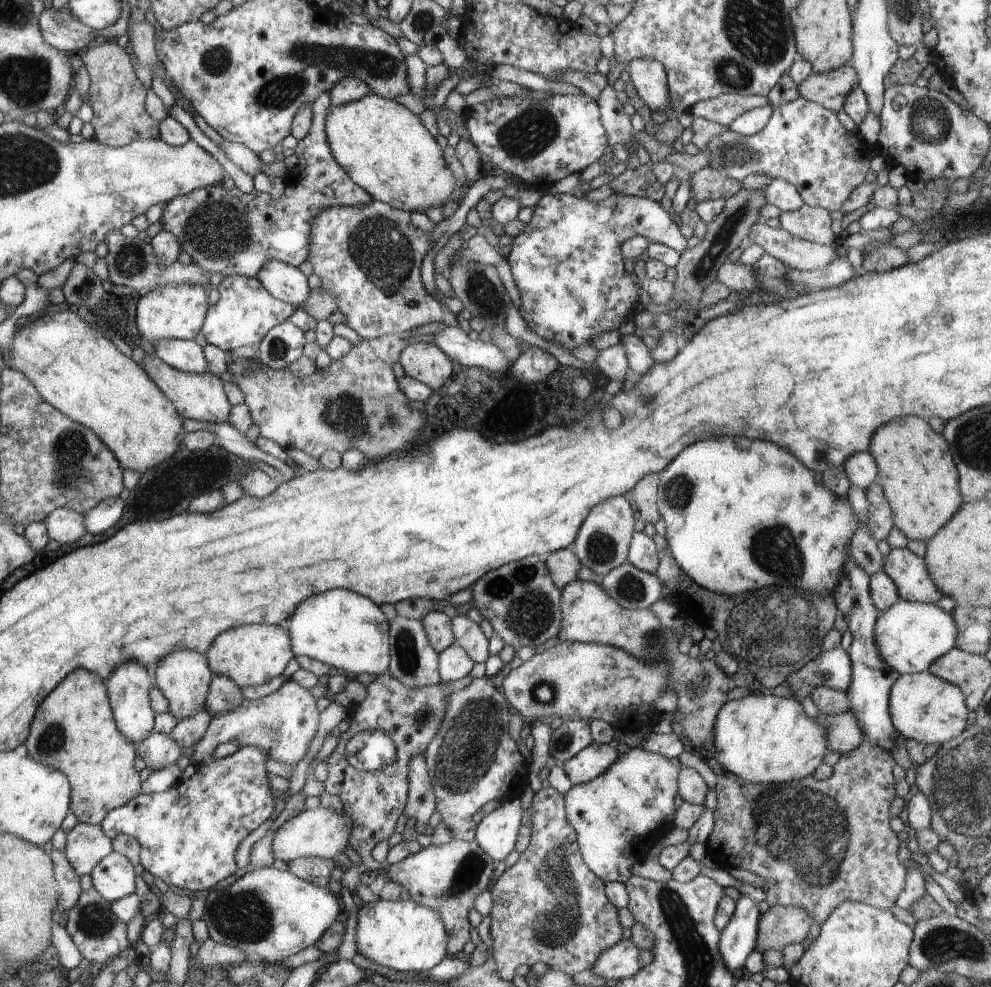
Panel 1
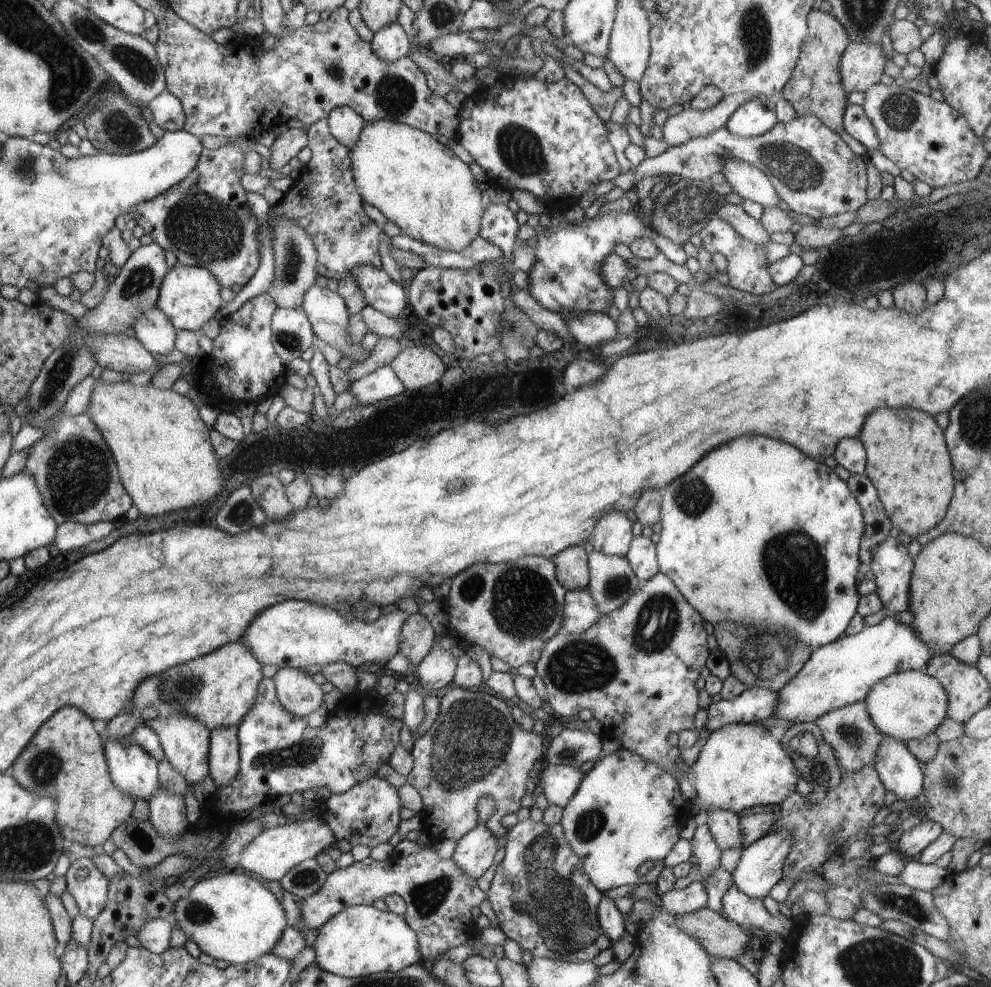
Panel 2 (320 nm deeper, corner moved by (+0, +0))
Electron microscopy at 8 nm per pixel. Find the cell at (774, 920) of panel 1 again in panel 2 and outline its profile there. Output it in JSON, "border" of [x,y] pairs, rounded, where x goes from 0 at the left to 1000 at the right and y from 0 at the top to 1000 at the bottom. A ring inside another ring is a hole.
{"border":[[[714,919],[685,927],[683,938],[703,952],[718,971],[725,972],[743,972],[748,965],[757,963],[760,950],[746,936]]]}

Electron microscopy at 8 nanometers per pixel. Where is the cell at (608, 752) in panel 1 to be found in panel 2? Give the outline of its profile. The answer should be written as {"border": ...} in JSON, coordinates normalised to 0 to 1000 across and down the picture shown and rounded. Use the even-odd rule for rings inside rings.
{"border":[[[549,773],[542,788],[542,801],[549,803],[555,816],[568,820],[587,792],[585,779]]]}

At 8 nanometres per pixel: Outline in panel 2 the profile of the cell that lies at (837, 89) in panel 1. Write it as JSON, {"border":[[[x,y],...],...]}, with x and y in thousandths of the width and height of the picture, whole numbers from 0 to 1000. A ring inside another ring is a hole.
{"border":[[[859,41],[854,51],[850,54],[847,71],[849,82],[855,95],[863,91],[873,93],[881,85],[888,84],[888,79],[893,75],[894,63],[896,63],[896,58],[894,58],[894,53],[889,43],[873,44],[868,41]]]}

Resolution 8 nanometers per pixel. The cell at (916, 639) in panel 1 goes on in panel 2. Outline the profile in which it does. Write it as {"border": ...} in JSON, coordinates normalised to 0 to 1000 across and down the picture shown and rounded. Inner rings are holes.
{"border":[[[896,623],[885,633],[874,635],[863,643],[852,643],[825,657],[803,685],[785,701],[786,712],[780,724],[801,733],[821,733],[836,720],[871,710],[888,688],[906,680],[931,679],[939,668],[939,659],[916,633]]]}

